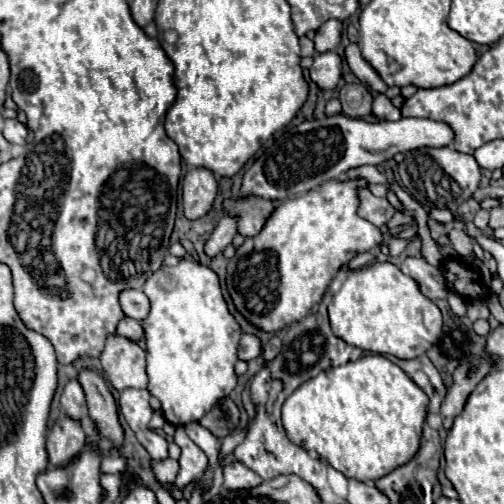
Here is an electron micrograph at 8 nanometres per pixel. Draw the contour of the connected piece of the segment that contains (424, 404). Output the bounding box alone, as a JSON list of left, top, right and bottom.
[282,342,430,482]

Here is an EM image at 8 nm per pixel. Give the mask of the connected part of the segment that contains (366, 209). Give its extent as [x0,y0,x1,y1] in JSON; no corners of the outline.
[358,188,394,226]

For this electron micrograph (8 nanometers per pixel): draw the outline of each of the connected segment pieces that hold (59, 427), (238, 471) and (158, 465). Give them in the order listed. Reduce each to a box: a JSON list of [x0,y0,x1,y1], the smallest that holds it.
[[48,418,86,468],[224,462,262,490],[152,458,180,482]]

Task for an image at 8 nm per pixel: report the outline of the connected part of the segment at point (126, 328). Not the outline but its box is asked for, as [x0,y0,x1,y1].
[118,318,144,342]

